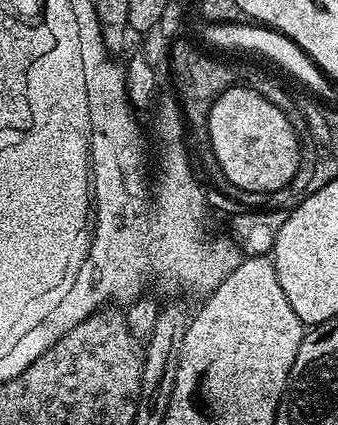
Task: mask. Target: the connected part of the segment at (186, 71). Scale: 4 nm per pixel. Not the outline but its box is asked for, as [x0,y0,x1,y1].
[169,39,307,135]

